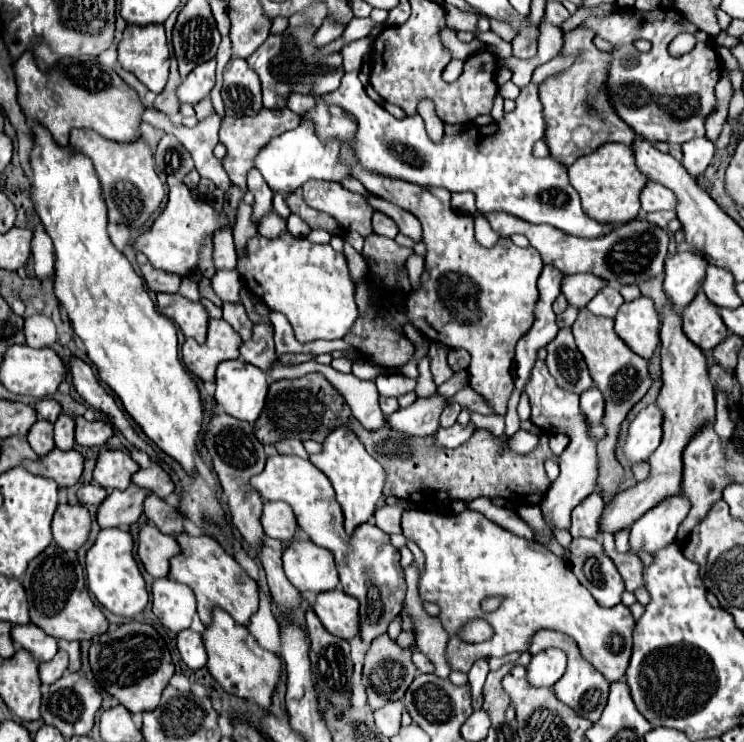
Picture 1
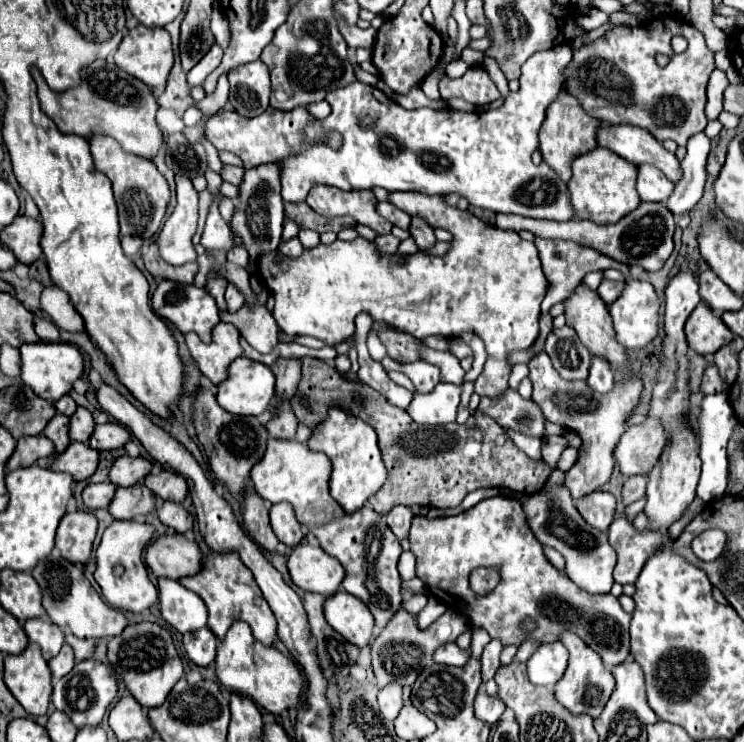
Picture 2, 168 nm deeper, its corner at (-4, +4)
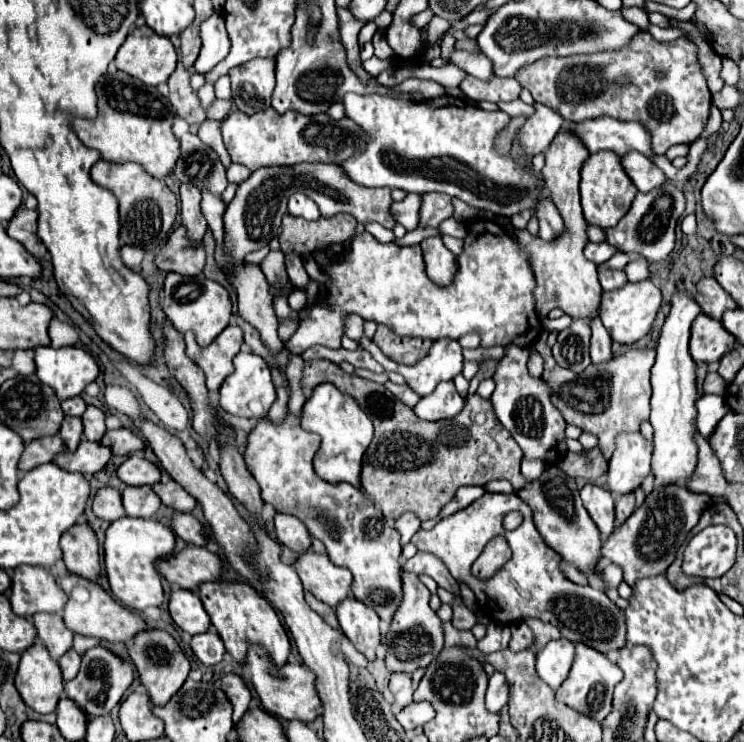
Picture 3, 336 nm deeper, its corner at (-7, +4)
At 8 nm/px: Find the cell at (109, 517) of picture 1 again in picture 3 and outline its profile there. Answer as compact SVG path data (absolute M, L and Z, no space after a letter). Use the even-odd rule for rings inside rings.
M126 486L126 490L122 492L122 504L126 516L152 518L162 502L150 486Z

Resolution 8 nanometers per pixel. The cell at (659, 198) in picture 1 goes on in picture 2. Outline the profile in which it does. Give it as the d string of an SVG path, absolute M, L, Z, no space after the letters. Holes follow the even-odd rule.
M645 164L639 168L637 192L643 202L665 202L673 192L673 182L655 166Z

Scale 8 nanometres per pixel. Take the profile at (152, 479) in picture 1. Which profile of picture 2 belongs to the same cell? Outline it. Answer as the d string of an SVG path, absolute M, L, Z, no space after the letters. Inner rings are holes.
M161 470L159 474L149 474L145 478L145 484L153 494L157 494L163 500L171 502L183 502L187 496L187 482L183 476L173 474L169 470Z

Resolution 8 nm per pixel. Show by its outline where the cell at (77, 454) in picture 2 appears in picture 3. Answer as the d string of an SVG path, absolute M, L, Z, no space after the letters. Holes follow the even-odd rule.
M82 440L76 452L62 452L62 454L58 454L54 458L54 464L58 464L62 470L80 472L84 476L90 476L90 474L100 472L108 464L110 456L112 456L110 448L102 446L100 442Z

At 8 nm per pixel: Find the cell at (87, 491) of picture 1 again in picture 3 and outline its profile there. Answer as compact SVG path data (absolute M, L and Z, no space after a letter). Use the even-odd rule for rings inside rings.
M104 486L96 492L94 500L92 500L92 510L98 518L114 522L118 518L124 516L124 508L122 508L122 498L120 492L116 488Z

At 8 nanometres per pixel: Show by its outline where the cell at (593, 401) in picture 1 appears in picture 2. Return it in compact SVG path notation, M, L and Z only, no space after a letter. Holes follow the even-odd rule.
M593 356L587 382L589 382L589 386L593 390L597 390L601 394L609 392L613 388L613 384L615 384L615 374L613 374L611 364L607 364L605 358L601 358L601 356Z

